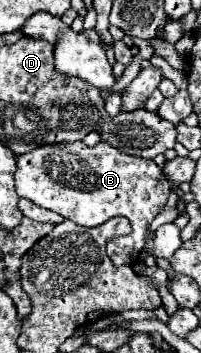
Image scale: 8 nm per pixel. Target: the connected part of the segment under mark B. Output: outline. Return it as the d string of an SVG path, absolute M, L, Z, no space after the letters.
M62 142L18 156L16 192L20 198L28 198L82 226L98 226L112 216L126 216L132 224L132 232L110 240L106 252L114 266L132 266L142 252L146 228L168 202L170 182L152 160L124 154L106 142L98 142L92 148L84 142Z

